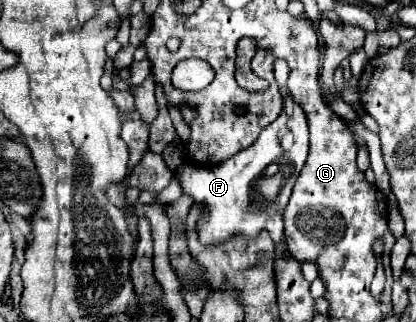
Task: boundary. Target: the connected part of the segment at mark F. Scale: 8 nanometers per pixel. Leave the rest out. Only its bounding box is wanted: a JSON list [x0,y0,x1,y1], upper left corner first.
[177,94,309,244]

